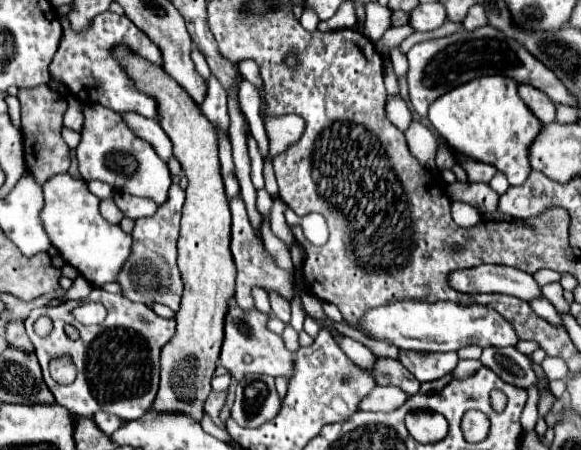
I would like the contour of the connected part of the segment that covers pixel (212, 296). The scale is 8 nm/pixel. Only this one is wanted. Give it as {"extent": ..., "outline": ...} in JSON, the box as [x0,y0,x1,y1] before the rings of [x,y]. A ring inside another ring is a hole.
{"extent":[118,48,236,422],"outline":[[[118,48],[118,56],[122,56],[122,64],[126,64],[126,72],[134,76],[134,82],[142,92],[150,92],[158,100],[158,120],[168,138],[174,144],[174,156],[180,160],[184,174],[188,176],[188,188],[186,188],[186,202],[182,208],[182,230],[178,240],[178,266],[184,280],[184,296],[180,310],[176,314],[176,334],[174,338],[162,348],[160,364],[160,390],[152,404],[152,410],[156,412],[182,412],[194,418],[196,422],[204,416],[204,402],[210,394],[210,380],[216,370],[216,362],[220,356],[220,346],[224,340],[224,318],[228,312],[228,304],[234,298],[234,280],[236,280],[236,266],[230,254],[230,208],[228,198],[224,194],[224,184],[220,176],[220,162],[218,162],[218,142],[214,140],[214,126],[202,116],[200,108],[182,92],[180,84],[170,78],[162,68],[154,68],[154,64],[146,64],[140,56],[130,56],[130,52],[122,52]]]}

